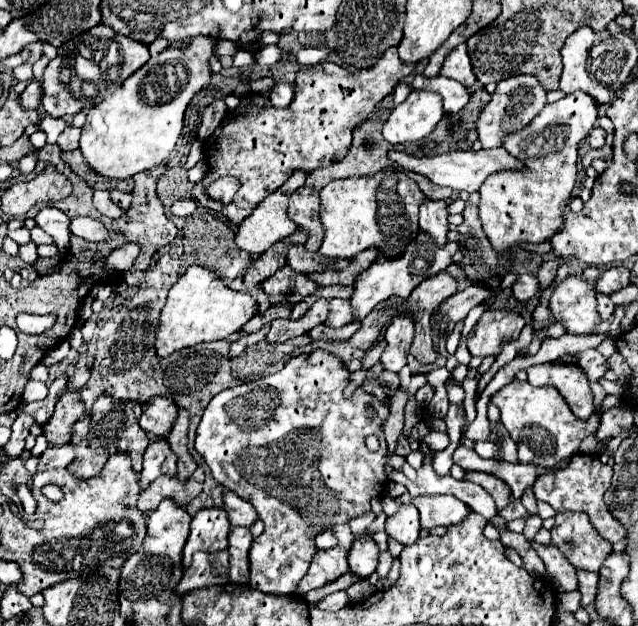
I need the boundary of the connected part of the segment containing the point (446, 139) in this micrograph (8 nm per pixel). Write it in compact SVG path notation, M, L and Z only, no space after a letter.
M482 87L470 95L470 101L462 111L446 113L442 117L438 127L432 131L432 139L438 141L438 147L442 149L442 153L472 149L474 141L478 139L474 121L478 117L480 107L488 101L490 101L490 93Z

